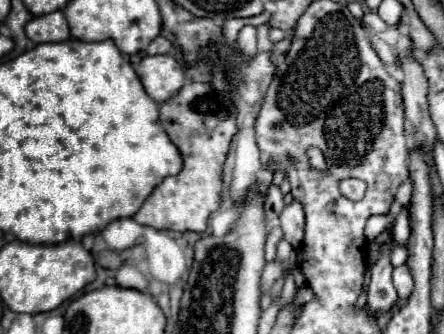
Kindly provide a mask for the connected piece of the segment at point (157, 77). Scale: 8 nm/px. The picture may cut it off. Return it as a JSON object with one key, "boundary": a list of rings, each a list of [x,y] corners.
{"boundary":[[[146,55],[140,61],[138,75],[146,93],[156,103],[164,103],[164,99],[176,95],[176,91],[180,91],[180,87],[186,83],[182,65],[172,55]]]}

